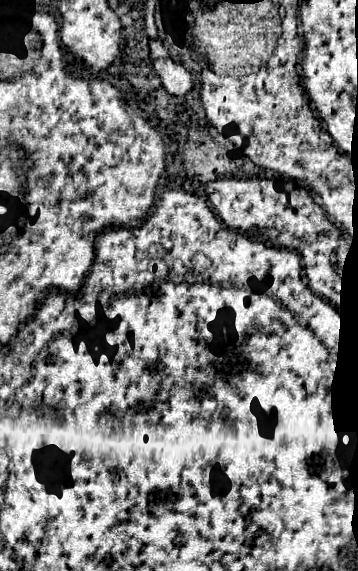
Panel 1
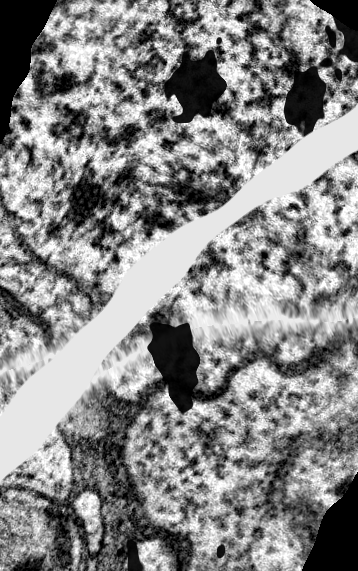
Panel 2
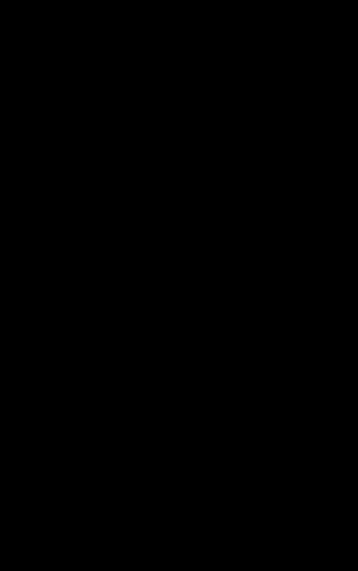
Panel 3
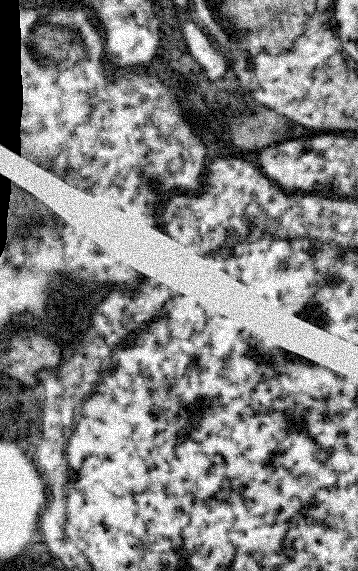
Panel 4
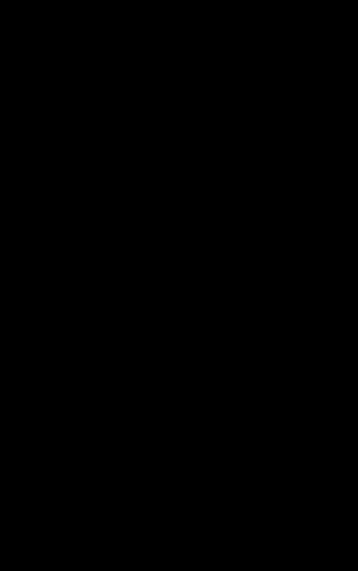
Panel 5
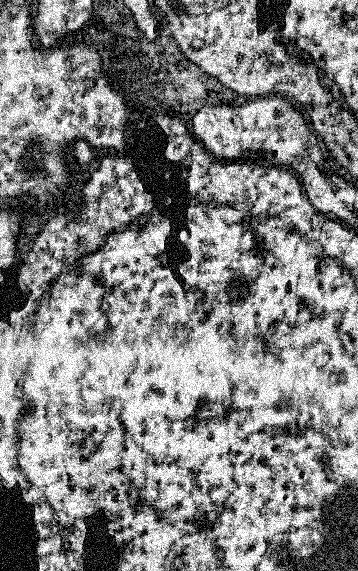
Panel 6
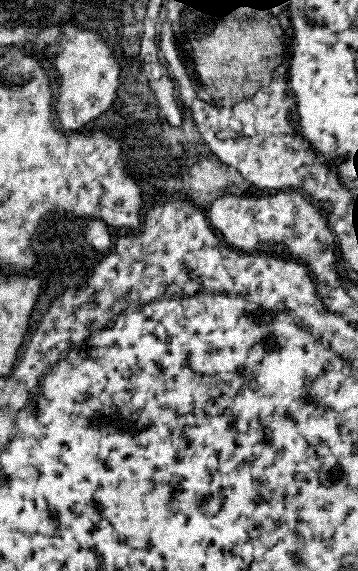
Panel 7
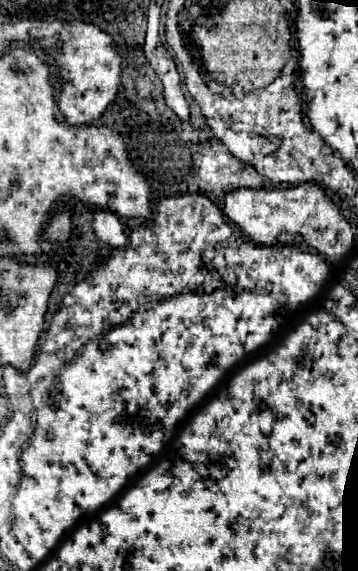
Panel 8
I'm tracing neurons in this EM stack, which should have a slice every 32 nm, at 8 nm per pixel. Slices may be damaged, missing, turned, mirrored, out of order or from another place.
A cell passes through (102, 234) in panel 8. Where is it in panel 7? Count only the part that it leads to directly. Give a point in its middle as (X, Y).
(96, 233)

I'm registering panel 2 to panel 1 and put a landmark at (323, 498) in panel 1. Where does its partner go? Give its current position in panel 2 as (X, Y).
(68, 51)

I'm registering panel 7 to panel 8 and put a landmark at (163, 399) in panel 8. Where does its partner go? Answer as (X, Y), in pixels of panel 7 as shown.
(139, 401)

